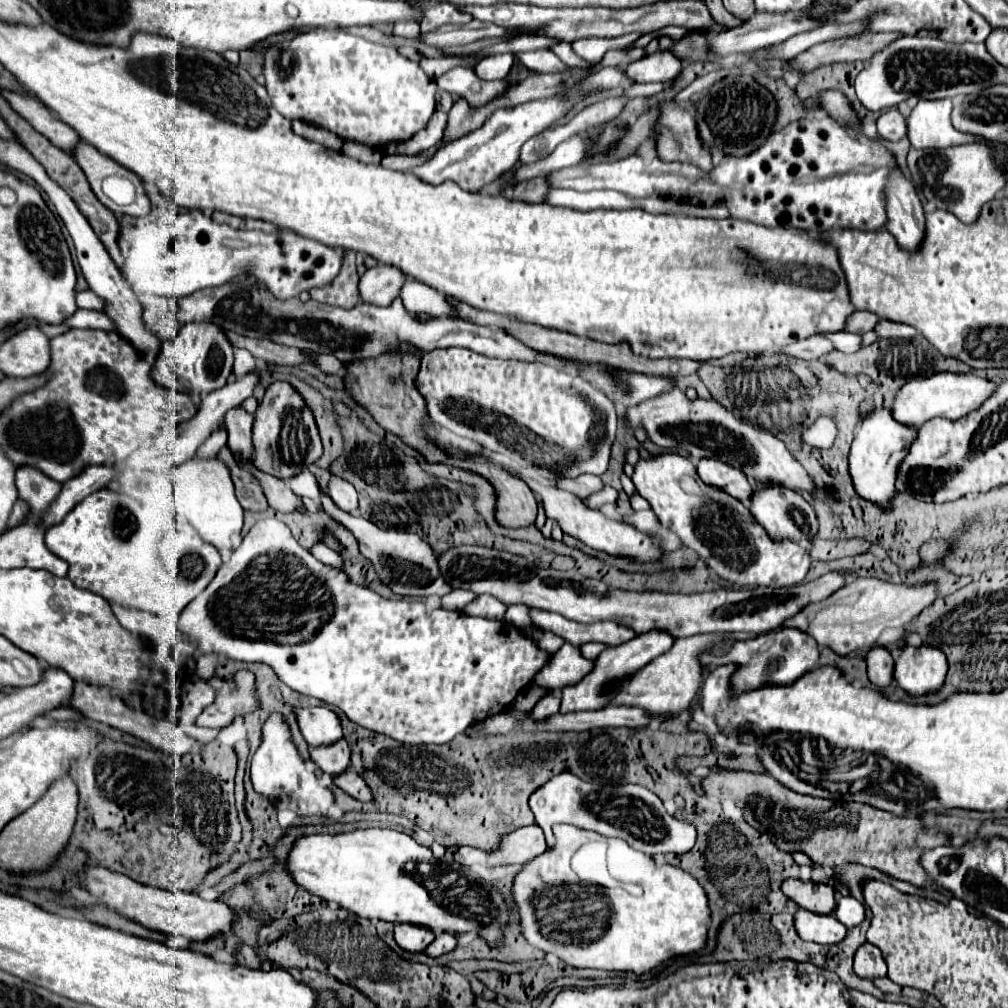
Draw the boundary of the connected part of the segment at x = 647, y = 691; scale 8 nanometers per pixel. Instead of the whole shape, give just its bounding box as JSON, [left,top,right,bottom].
[611,632,759,714]

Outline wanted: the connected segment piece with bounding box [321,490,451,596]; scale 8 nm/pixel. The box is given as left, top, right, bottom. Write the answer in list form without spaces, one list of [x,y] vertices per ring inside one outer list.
[[[321,490],[321,506],[327,516],[331,516],[335,522],[339,522],[343,528],[347,528],[357,538],[359,552],[373,564],[381,582],[387,584],[395,594],[399,596],[433,596],[433,594],[445,596],[451,592],[451,586],[447,586],[447,582],[443,582],[443,576],[439,574],[439,566],[435,566],[435,552],[417,534],[393,530],[393,528],[379,528],[361,516],[347,514],[339,510],[323,490]]]

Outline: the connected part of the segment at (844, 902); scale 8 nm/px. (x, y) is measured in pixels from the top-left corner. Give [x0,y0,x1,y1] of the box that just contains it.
[835,896,865,928]

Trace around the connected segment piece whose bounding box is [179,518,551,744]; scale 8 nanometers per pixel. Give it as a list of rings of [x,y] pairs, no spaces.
[[[277,518],[259,520],[249,530],[249,534],[243,538],[241,546],[231,554],[231,560],[219,568],[211,586],[207,586],[207,590],[203,594],[199,594],[191,602],[191,606],[187,606],[183,610],[183,614],[179,618],[179,630],[185,632],[193,644],[199,646],[199,654],[215,652],[215,654],[231,658],[231,660],[265,662],[275,670],[279,680],[283,680],[295,692],[305,694],[305,696],[313,696],[313,698],[319,698],[331,706],[337,706],[339,710],[345,712],[345,716],[351,722],[355,722],[363,728],[375,730],[379,734],[391,736],[391,738],[405,742],[405,744],[447,744],[457,734],[465,732],[471,724],[505,712],[505,708],[515,700],[519,690],[525,688],[527,684],[531,684],[535,674],[551,658],[549,652],[545,652],[537,646],[537,640],[521,634],[521,630],[517,630],[513,624],[499,622],[499,620],[487,620],[487,618],[475,618],[475,616],[467,616],[463,612],[451,612],[445,608],[437,608],[431,614],[423,602],[417,602],[417,600],[415,602],[385,600],[379,594],[375,594],[373,590],[353,584],[343,570],[333,568],[333,566],[325,566],[311,552],[301,548],[295,542],[295,538],[291,536],[291,530],[283,522],[279,522]]]

